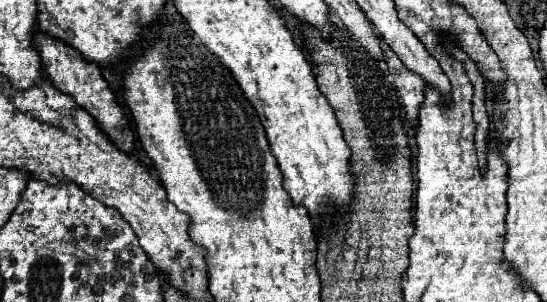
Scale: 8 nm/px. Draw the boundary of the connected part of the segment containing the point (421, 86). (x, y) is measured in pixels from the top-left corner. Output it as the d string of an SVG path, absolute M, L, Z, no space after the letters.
M381 39L381 47L385 51L385 59L389 65L389 73L395 77L395 87L399 91L399 97L403 101L405 119L411 123L411 127L417 127L417 115L419 107L425 99L425 83L415 73L407 71L403 63L397 59L397 55L387 47L387 43Z

